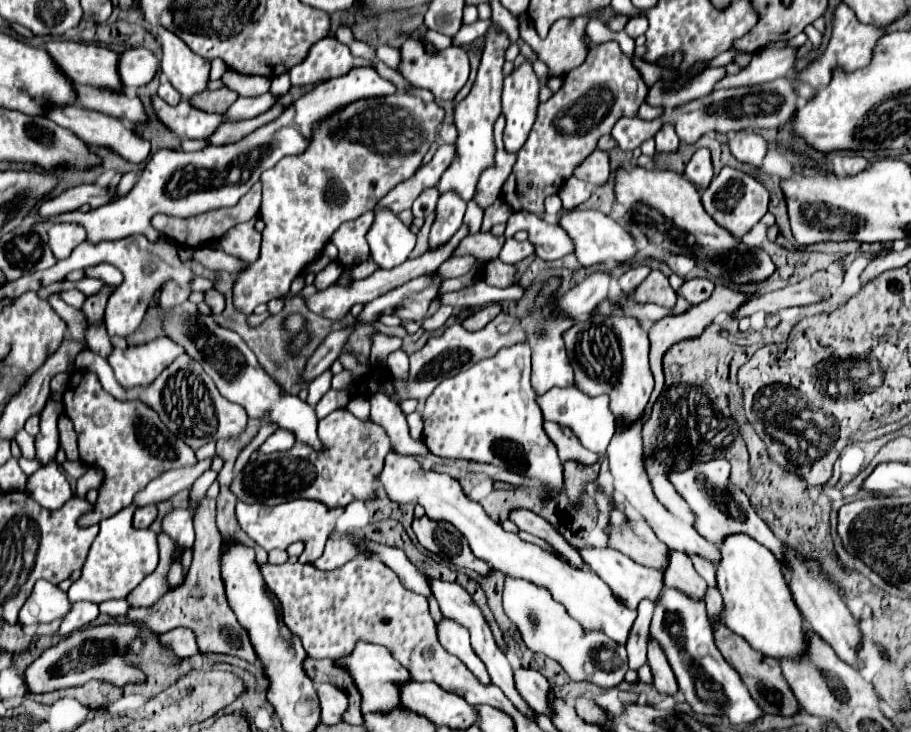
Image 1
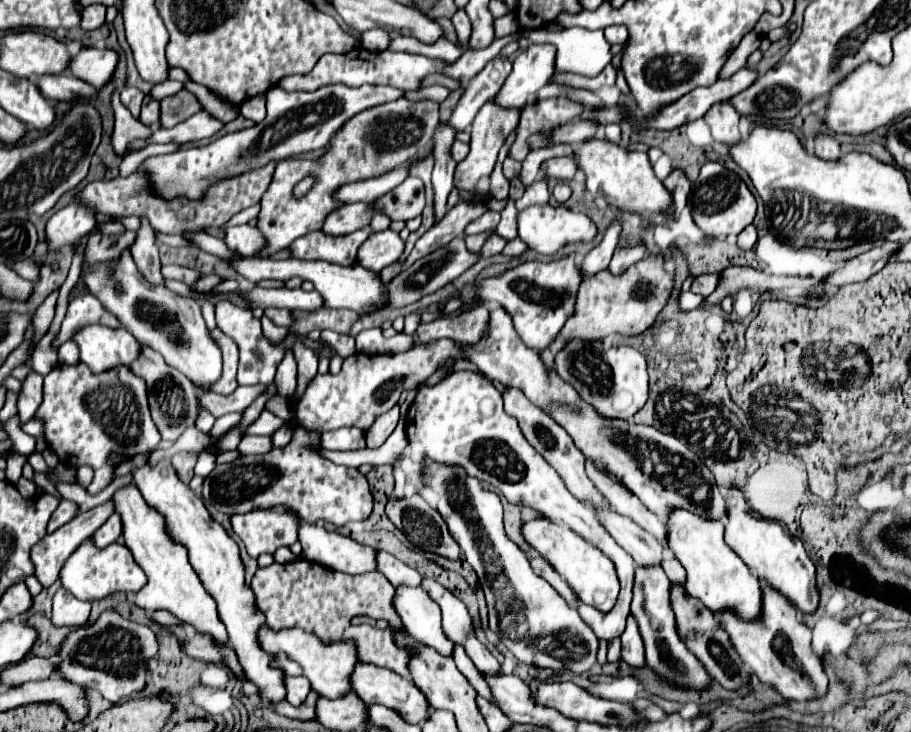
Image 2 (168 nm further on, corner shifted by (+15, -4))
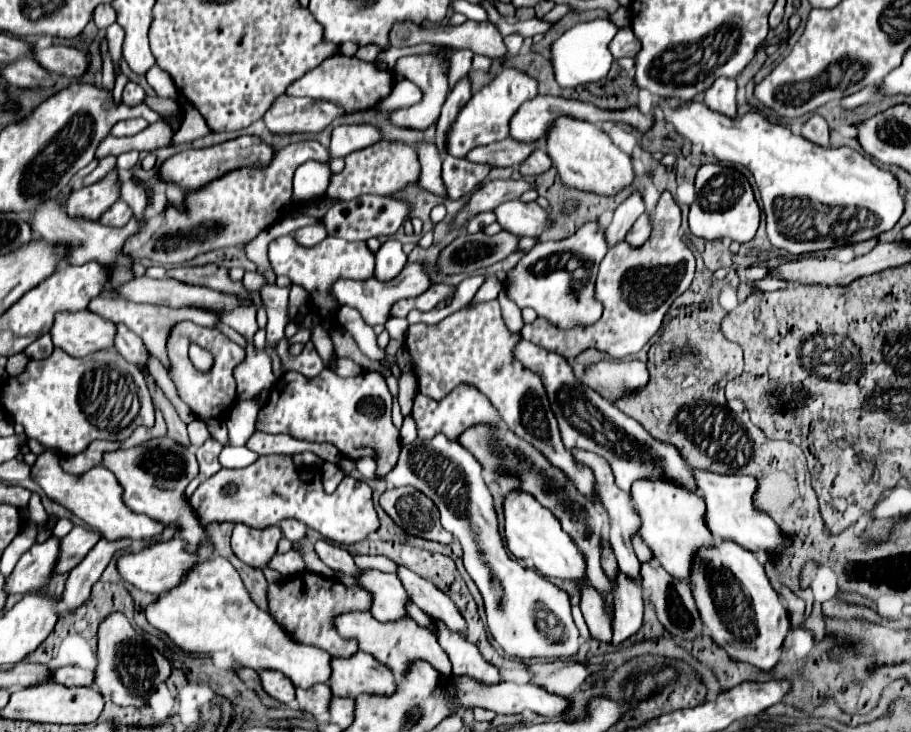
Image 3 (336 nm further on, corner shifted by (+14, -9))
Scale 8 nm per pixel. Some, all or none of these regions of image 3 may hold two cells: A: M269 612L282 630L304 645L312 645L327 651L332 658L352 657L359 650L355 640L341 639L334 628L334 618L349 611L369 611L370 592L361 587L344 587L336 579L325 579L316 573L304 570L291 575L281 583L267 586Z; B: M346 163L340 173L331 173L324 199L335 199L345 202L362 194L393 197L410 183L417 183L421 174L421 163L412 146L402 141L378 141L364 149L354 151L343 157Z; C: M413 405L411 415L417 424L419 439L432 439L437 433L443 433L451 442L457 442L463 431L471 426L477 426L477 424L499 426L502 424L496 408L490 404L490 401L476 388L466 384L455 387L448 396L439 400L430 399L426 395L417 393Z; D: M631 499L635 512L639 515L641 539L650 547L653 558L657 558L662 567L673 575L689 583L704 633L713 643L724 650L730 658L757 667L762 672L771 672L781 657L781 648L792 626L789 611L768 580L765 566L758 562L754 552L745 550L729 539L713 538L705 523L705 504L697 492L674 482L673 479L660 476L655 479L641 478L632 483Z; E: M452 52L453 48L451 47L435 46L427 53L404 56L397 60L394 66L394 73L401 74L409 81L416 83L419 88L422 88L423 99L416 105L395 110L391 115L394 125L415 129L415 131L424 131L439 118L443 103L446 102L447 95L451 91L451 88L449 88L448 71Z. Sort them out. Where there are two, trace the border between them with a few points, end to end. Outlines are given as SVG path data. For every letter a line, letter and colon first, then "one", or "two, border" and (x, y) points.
A: one
B: one
C: one
D: two, border (714, 539), (711, 545), (703, 545), (693, 555), (689, 569), (689, 582)
E: one

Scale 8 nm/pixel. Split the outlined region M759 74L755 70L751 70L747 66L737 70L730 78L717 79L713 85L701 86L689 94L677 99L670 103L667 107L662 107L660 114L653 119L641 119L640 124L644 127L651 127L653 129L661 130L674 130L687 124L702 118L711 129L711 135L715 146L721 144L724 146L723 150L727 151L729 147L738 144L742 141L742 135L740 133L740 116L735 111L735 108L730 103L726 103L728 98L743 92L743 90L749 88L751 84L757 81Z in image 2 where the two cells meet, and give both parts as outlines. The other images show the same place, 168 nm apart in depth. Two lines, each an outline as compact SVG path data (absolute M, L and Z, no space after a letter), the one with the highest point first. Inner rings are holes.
M747 66L737 70L730 78L717 79L713 85L701 86L689 94L662 107L653 119L641 119L640 124L653 129L674 130L703 118L709 108L743 92L757 81L759 74Z
M722 101L709 108L702 118L711 129L715 146L721 144L723 150L742 141L740 133L740 116L730 103Z

